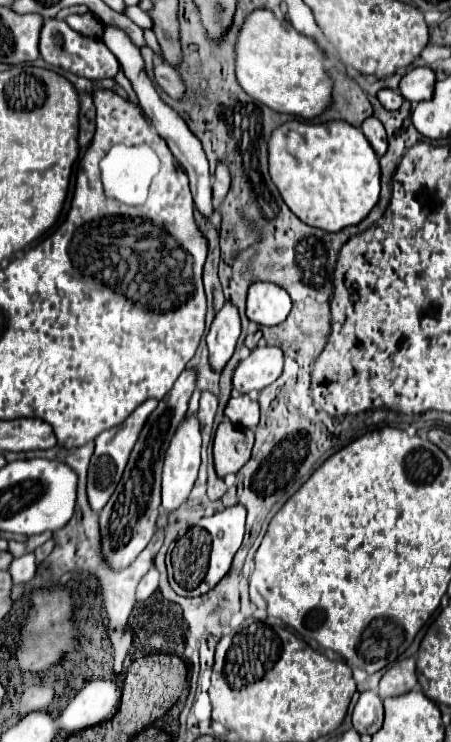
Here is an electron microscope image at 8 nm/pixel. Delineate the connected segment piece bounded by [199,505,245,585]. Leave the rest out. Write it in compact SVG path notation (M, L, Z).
M233 505L223 511L217 511L211 517L203 517L199 521L203 529L207 529L213 537L213 549L211 549L211 581L209 585L215 585L231 567L231 561L241 547L243 535L245 535L245 507Z

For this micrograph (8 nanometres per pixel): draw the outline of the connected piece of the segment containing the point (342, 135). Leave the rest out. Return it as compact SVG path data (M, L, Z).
M287 121L275 129L269 141L269 173L287 207L303 223L333 233L361 223L379 199L379 157L365 139L363 131L345 121L331 121L323 125Z

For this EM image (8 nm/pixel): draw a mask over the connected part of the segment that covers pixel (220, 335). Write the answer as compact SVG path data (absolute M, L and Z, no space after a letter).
M225 303L225 307L215 315L209 335L207 335L207 349L209 349L209 367L215 373L221 373L231 359L237 339L241 333L241 321L235 305Z

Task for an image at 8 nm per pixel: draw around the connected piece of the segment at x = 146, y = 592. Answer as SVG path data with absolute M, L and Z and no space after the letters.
M151 569L151 571L141 579L141 583L139 583L139 587L137 587L137 599L139 599L139 601L147 601L147 599L153 595L153 591L157 589L157 585L159 585L159 571L157 571L157 569Z

